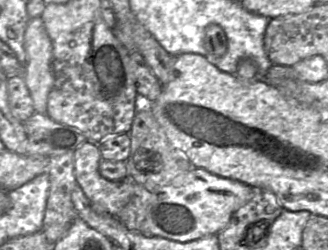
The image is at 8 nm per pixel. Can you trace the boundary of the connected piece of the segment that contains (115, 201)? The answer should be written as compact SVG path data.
M90 140L81 144L74 151L74 172L77 184L92 204L93 209L98 213L106 213L118 217L122 208L126 205L132 193L132 182L119 180L110 181L102 177L99 172L99 164L102 160L99 145Z

